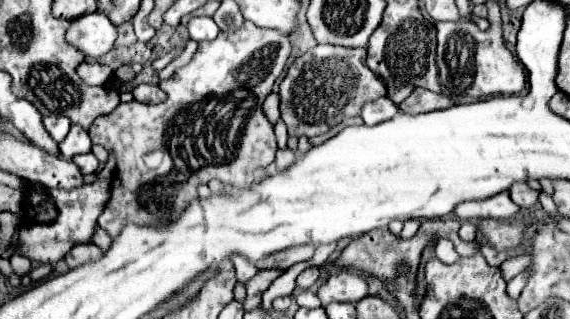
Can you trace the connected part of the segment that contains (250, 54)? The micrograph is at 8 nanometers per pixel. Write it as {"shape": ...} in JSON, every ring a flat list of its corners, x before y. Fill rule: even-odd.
{"shape":[[245,22,237,32,219,32,213,42,199,42,191,62,179,68,167,82,161,82,161,88,167,92,165,102,127,102,119,104,109,116,99,116,91,124,89,136,93,144,103,146,117,158,111,198,99,216,99,226,111,236,117,236,127,220,137,224,167,224,185,208,189,198,197,196,201,182,217,178,227,184,251,184,255,170,273,164,277,138,273,124,265,118,263,102,271,94,277,76,283,72,289,52,291,42,287,34,269,32]]}

